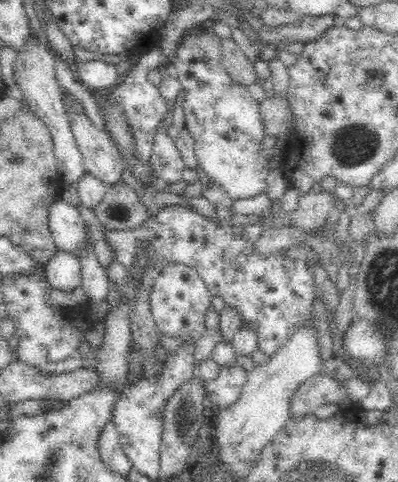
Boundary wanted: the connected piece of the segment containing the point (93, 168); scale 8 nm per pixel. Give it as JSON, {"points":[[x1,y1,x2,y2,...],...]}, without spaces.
{"points":[[88,117,73,121,72,129,87,173,107,188,123,183,124,166,111,137,98,131]]}

